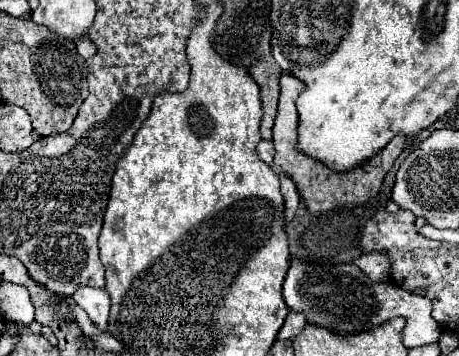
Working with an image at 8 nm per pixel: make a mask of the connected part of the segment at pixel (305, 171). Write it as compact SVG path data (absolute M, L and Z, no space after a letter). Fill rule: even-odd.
M283 73L281 75L281 97L279 97L279 111L277 111L277 119L273 125L273 143L275 143L275 157L273 163L279 167L281 173L285 173L287 177L293 179L301 199L305 201L309 213L313 215L321 215L327 213L335 207L341 205L363 205L367 203L371 197L375 197L383 185L385 175L389 173L389 169L393 167L395 159L399 157L403 145L405 145L405 137L399 135L395 137L383 151L379 151L379 155L375 155L371 161L367 161L361 167L355 167L353 171L347 173L337 173L331 171L329 167L325 167L323 163L305 157L303 153L299 153L295 149L297 143L297 111L295 111L295 99L301 93L301 81L295 81L293 75Z

